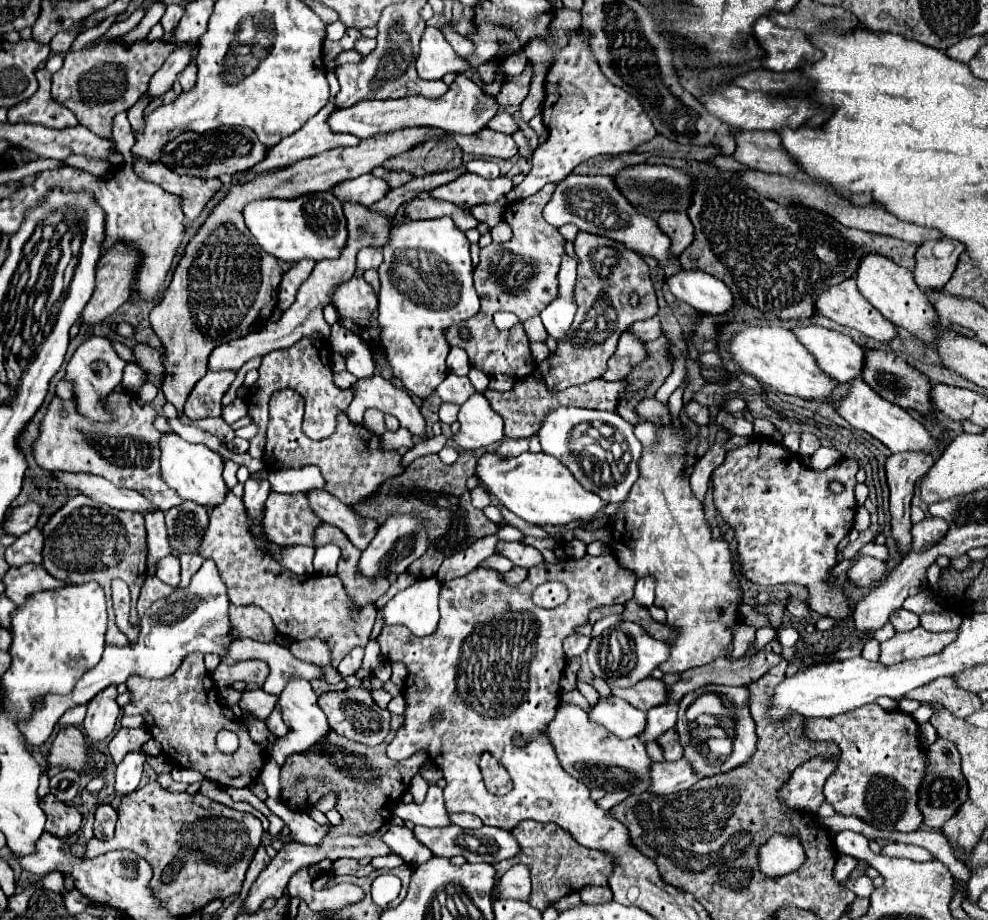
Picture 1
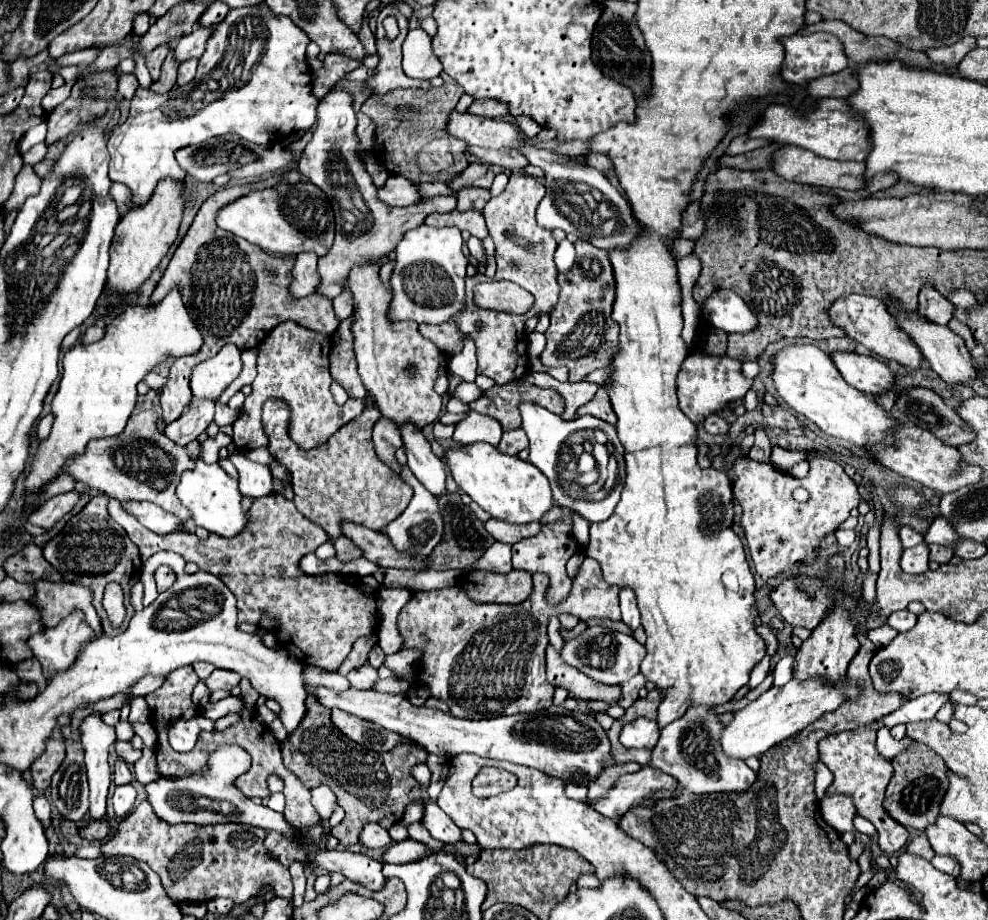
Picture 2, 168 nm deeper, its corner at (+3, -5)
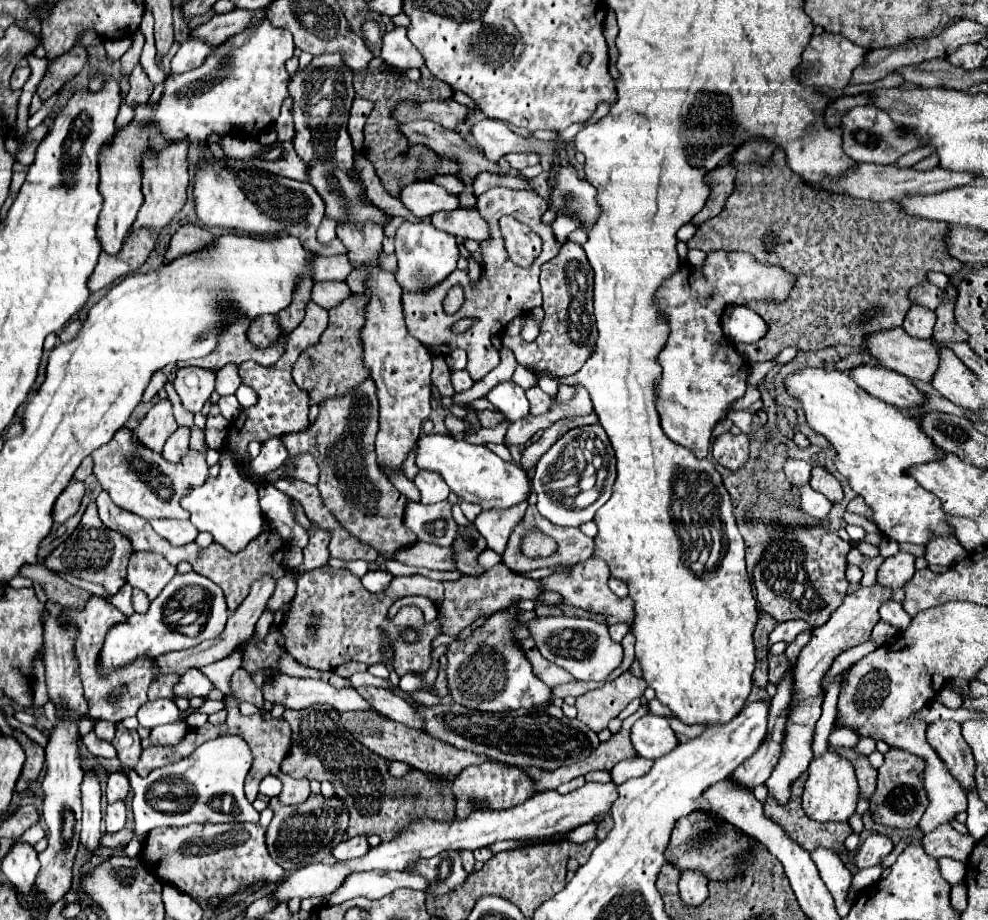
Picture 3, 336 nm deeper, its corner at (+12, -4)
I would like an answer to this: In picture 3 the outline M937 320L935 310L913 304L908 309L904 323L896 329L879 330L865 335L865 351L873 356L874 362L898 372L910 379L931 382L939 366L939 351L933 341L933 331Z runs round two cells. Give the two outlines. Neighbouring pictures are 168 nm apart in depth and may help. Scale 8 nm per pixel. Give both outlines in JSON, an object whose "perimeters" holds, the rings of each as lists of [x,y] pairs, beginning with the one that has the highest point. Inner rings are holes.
{"perimeters":[[[[913,304],[908,309],[901,327],[913,338],[931,339],[936,320],[935,310]]],[[[902,327],[896,329],[879,330],[868,333],[864,337],[865,351],[873,356],[874,362],[898,372],[910,379],[931,382],[939,366],[939,351],[933,339],[913,338]]]]}

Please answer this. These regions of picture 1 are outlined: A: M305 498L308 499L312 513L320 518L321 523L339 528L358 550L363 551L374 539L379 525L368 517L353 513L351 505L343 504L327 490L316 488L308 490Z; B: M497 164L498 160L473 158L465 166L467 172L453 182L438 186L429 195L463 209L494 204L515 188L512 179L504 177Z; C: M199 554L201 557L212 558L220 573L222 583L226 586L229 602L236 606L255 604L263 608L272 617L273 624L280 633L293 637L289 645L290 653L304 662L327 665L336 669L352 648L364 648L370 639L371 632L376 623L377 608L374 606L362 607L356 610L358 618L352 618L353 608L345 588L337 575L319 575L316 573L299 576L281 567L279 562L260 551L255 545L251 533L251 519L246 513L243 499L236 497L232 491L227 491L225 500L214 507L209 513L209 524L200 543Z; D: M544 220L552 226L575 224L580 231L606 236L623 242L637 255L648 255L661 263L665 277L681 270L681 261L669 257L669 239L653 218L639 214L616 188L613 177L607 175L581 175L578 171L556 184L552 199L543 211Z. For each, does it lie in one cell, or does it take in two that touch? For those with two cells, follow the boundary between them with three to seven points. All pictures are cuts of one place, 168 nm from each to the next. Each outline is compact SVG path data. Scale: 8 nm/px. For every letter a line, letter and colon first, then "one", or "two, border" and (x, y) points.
A: one
B: two, border (467, 171), (477, 173), (488, 179), (502, 176)
C: two, border (293, 641), (317, 636), (328, 644), (331, 651), (332, 666)
D: one

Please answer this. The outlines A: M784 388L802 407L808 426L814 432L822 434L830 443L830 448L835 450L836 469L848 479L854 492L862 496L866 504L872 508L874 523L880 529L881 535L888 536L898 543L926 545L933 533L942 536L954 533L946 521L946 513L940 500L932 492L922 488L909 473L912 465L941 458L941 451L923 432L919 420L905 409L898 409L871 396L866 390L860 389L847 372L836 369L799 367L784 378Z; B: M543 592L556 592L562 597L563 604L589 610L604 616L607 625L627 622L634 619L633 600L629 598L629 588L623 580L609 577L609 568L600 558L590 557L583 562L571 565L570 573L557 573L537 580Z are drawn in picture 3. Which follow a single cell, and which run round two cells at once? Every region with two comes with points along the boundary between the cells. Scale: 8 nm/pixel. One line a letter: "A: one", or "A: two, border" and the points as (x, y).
A: one
B: two, border (609, 577), (608, 587), (619, 597), (628, 597)

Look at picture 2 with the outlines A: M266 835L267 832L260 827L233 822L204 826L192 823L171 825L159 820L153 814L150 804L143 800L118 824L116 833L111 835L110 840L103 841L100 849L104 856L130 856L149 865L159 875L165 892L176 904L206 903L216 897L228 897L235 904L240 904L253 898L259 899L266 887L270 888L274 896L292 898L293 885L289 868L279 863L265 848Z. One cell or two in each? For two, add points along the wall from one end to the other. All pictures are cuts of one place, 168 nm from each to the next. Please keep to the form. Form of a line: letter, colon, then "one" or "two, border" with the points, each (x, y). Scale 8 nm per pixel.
A: one

